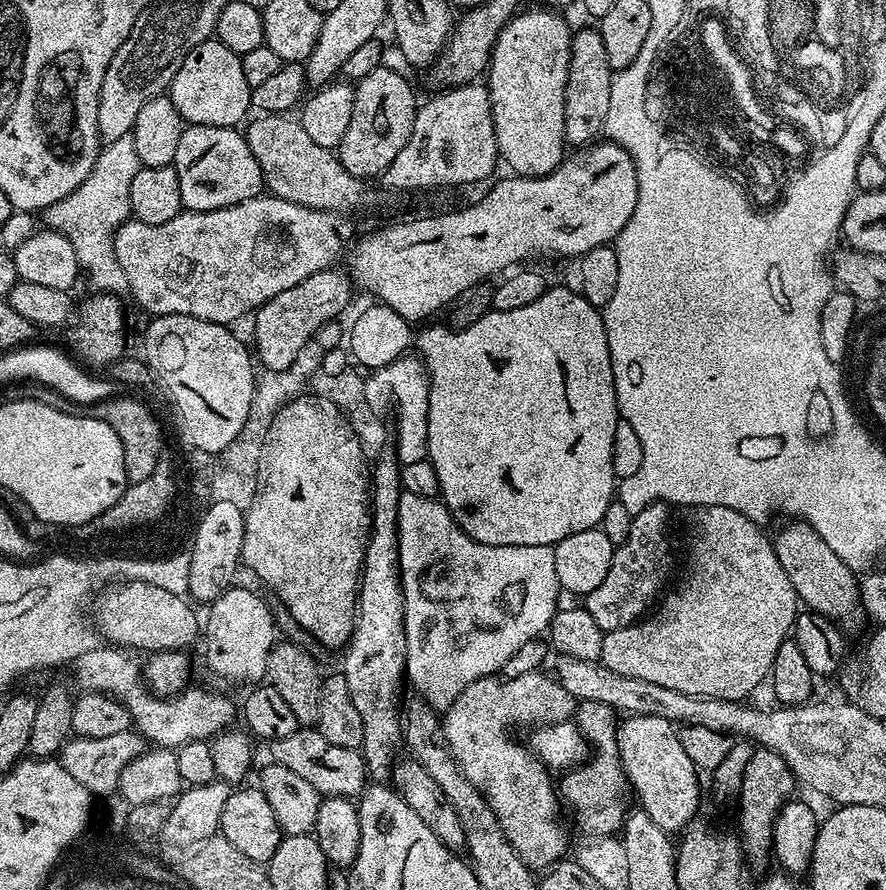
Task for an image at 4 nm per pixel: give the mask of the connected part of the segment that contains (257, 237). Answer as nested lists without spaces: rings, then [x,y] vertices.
[[[261,194],[250,198],[246,202],[238,202],[234,206],[226,206],[218,210],[206,210],[205,212],[189,212],[181,210],[177,216],[170,218],[165,224],[147,224],[135,218],[124,221],[124,225],[116,231],[113,238],[114,252],[122,270],[128,276],[130,296],[133,296],[142,307],[148,311],[149,317],[165,316],[166,314],[182,314],[202,318],[206,322],[223,324],[225,326],[235,325],[235,320],[240,320],[244,315],[255,313],[256,309],[263,306],[274,294],[282,294],[282,290],[290,290],[290,286],[298,286],[306,278],[318,274],[323,268],[331,268],[337,263],[340,251],[344,248],[344,235],[348,228],[344,225],[345,217],[335,212],[323,212],[318,208],[307,208],[301,204],[290,202],[286,198],[278,198],[271,194]]]

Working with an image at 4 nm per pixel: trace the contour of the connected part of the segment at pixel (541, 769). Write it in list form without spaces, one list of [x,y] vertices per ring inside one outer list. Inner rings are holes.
[[[539,670],[521,674],[518,678],[505,679],[499,675],[478,678],[470,686],[466,686],[462,694],[458,694],[458,698],[442,716],[442,740],[448,753],[456,760],[462,775],[484,796],[490,810],[497,816],[502,834],[522,862],[532,870],[547,870],[565,859],[568,832],[560,821],[561,801],[558,799],[557,785],[548,777],[549,769],[523,743],[515,744],[508,728],[516,728],[519,724],[541,726],[565,723],[575,713],[577,703],[576,697],[570,694],[570,690],[566,690],[566,686],[559,684],[555,676]]]

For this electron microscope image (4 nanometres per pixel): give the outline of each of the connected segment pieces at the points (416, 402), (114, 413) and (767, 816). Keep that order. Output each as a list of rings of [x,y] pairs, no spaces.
[[[419,355],[399,356],[369,371],[372,373],[367,373],[364,384],[366,401],[372,409],[382,412],[387,404],[393,404],[396,407],[394,451],[396,459],[402,466],[406,466],[427,459],[430,386],[428,385],[428,365]]]
[[[29,383],[26,389],[28,389],[27,395],[29,397],[41,400],[43,404],[54,410],[75,416],[89,416],[95,420],[104,420],[108,426],[120,432],[126,450],[128,472],[131,473],[133,479],[144,479],[144,476],[148,476],[150,471],[154,470],[154,464],[158,462],[156,454],[158,448],[157,429],[162,424],[142,401],[113,398],[98,401],[96,404],[79,404],[78,401],[72,401],[59,393],[58,390],[50,389],[44,384]]]
[[[757,747],[756,753],[750,762],[746,764],[745,774],[742,777],[741,792],[738,797],[738,804],[740,804],[740,824],[744,827],[742,831],[742,847],[744,855],[749,861],[764,860],[770,856],[772,852],[772,831],[774,824],[780,813],[782,805],[787,804],[789,800],[793,799],[792,792],[798,788],[798,781],[796,775],[790,770],[790,766],[786,766],[786,762],[777,752],[771,752],[769,748]]]

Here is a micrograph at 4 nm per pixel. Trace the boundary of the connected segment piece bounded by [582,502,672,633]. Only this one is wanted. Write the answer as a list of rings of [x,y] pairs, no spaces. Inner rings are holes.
[[[657,502],[647,504],[641,512],[635,513],[631,517],[632,525],[628,528],[628,537],[621,544],[619,541],[615,545],[610,570],[606,570],[606,578],[602,578],[598,590],[590,590],[590,594],[583,597],[582,606],[590,614],[590,618],[598,622],[604,633],[636,623],[661,599],[666,588],[664,583],[668,580],[668,571],[672,568],[672,544],[668,541],[668,512],[670,512],[669,505]]]

